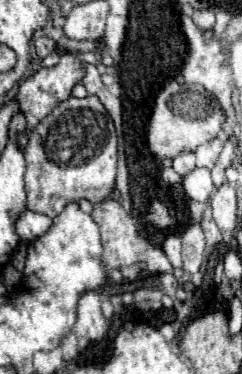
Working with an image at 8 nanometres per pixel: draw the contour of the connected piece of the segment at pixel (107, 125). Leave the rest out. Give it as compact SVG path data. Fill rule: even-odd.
M70 96L58 104L36 128L30 132L26 154L26 208L32 212L58 216L66 204L82 198L92 204L102 202L114 190L116 178L116 130L110 114L96 96Z

